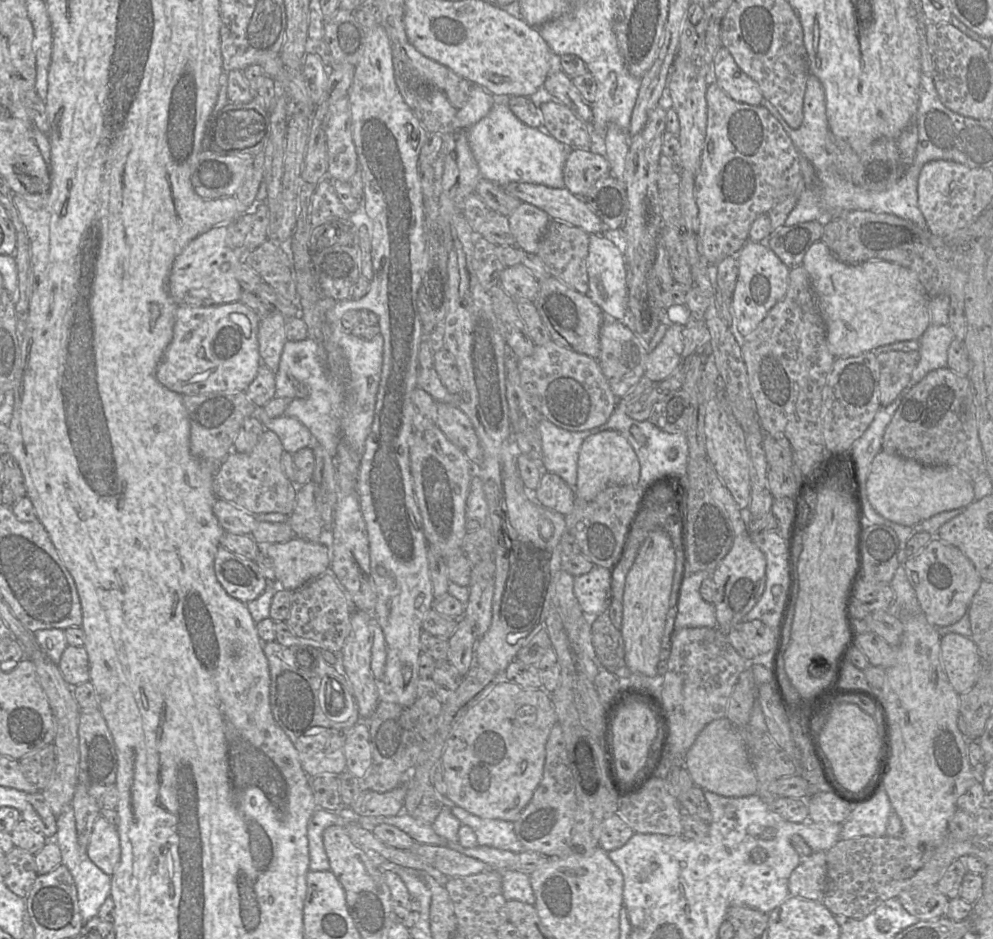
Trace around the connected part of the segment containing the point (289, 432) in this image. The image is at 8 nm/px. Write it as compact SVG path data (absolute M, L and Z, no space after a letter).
M259 408L254 416L262 422L266 429L279 436L285 452L293 454L302 448L313 450L316 445L319 445L309 429L296 418L286 414L270 418L265 415L263 408Z

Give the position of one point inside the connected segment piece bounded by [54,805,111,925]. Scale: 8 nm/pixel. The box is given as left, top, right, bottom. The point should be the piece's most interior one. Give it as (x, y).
(93, 886)

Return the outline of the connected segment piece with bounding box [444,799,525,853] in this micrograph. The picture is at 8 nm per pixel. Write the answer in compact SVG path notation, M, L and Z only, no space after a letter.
M446 799L444 807L449 807L452 814L463 825L472 828L476 834L478 846L489 846L514 853L520 853L525 850L515 834L513 822L480 818L452 802L448 802Z

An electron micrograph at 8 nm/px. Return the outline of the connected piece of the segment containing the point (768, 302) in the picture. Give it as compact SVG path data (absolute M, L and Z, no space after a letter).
M747 241L736 256L738 277L732 296L733 325L729 327L742 342L745 336L759 328L768 312L785 296L789 286L790 269L765 244L765 241Z

